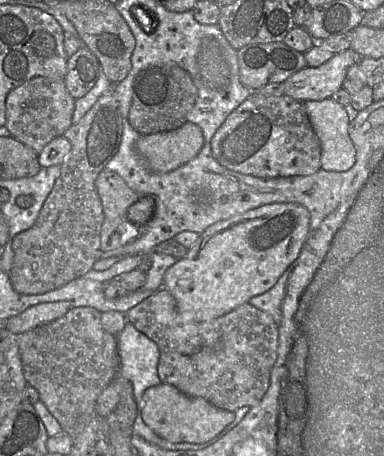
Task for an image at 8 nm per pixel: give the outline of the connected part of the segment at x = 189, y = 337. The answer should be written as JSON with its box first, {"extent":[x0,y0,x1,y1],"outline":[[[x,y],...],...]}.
{"extent":[126,288,278,412],"outline":[[[160,288],[131,308],[126,318],[157,344],[160,353],[157,372],[162,383],[174,386],[187,396],[203,398],[217,408],[232,412],[243,406],[253,407],[264,396],[278,349],[278,329],[270,314],[245,303],[221,317],[197,322],[184,317],[173,296],[165,288]]]}

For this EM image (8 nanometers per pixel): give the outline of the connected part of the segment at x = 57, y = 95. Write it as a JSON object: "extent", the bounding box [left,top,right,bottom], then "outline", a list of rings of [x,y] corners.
{"extent":[6,76,75,154],"outline":[[[36,76],[17,88],[11,90],[6,98],[6,124],[12,137],[39,154],[42,149],[53,139],[64,136],[64,133],[73,125],[75,99],[66,88],[64,79]]]}

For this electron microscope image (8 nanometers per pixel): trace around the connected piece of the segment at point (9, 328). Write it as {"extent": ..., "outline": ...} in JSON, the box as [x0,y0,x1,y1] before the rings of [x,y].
{"extent":[6,301,73,334],"outline":[[[66,301],[37,304],[8,318],[6,321],[6,331],[13,334],[24,333],[64,316],[71,308],[73,306]]]}

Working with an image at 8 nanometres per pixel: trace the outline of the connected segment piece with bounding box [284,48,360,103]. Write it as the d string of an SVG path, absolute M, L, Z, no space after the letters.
M352 49L334 54L319 67L305 67L285 82L284 95L299 102L322 101L342 88L349 67L357 64L360 57Z

